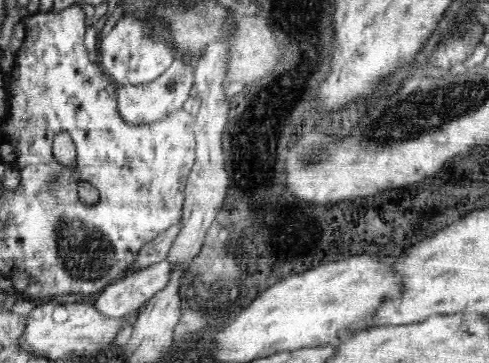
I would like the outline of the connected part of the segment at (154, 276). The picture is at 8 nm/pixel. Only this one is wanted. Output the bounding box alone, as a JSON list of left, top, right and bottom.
[92,257,174,319]

